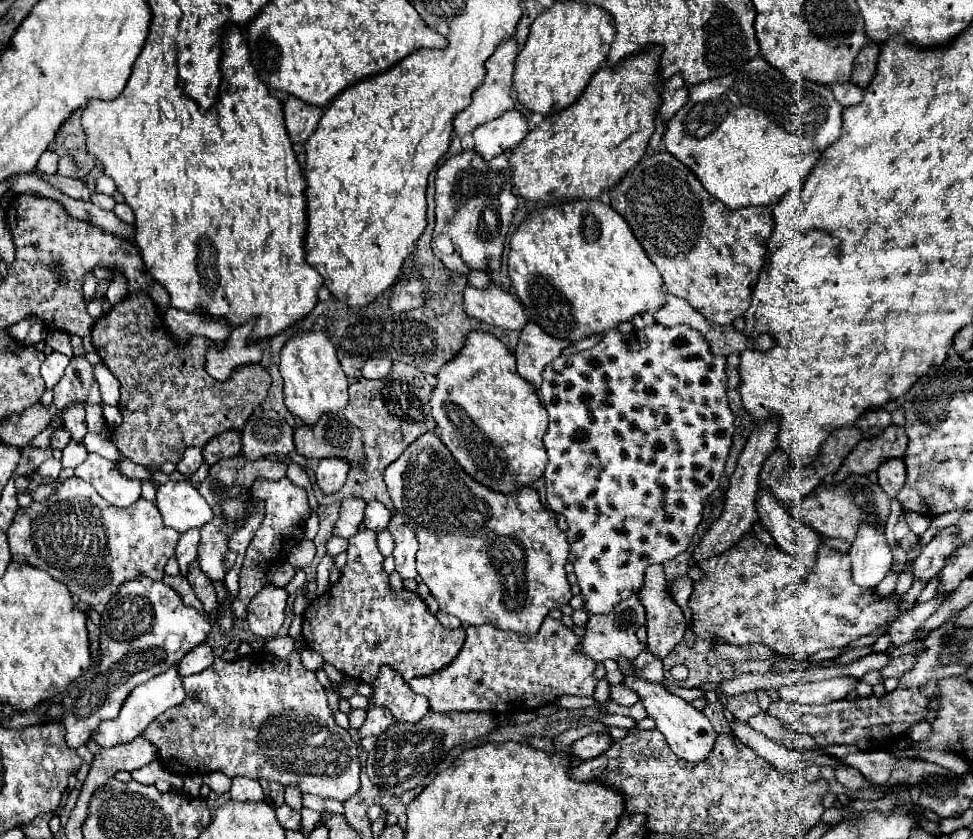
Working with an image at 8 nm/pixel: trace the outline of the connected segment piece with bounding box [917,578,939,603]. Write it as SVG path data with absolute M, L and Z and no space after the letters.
M933 578L917 598L917 603L926 602L933 599L937 595L938 585L938 580Z

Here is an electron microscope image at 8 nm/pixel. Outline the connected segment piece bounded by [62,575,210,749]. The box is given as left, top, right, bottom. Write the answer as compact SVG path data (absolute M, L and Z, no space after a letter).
M140 575L130 583L122 583L118 595L110 599L100 623L100 661L92 665L82 679L74 683L62 699L68 709L62 717L66 727L66 743L76 749L90 739L98 723L116 719L126 695L154 675L180 661L190 647L200 645L210 633L210 623L194 607L182 603L182 597L162 581Z

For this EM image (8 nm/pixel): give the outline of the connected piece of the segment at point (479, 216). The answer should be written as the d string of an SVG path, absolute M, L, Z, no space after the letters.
M464 149L450 157L436 171L436 226L432 236L434 255L450 269L468 273L470 269L498 271L504 237L508 233L518 197L512 193L510 157L512 151L498 159L482 159L474 151Z

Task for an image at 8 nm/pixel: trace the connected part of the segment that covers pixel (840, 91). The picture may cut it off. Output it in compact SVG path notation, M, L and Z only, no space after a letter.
M854 81L850 83L832 83L830 85L834 97L838 99L838 103L842 103L842 107L850 107L850 105L858 105L862 101L864 89L858 87Z

